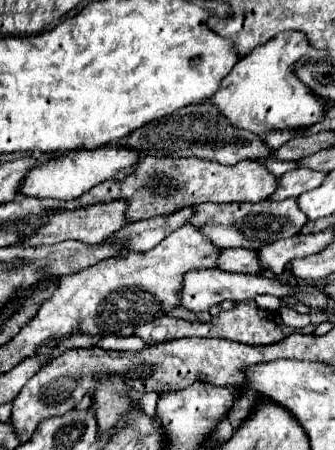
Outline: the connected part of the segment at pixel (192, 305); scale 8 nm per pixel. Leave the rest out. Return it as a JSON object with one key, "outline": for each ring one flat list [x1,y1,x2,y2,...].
{"outline":[[219,268,193,270,185,274,183,290,181,290,181,306,199,312,199,310,209,310,211,306,217,306,223,300,245,302,245,300,253,300,257,294,271,294,285,300,285,298,295,298,299,292,303,292,301,286,289,286,289,284,279,282,277,278,265,278,265,276,255,276,255,274,235,274,235,272,225,272]]}

